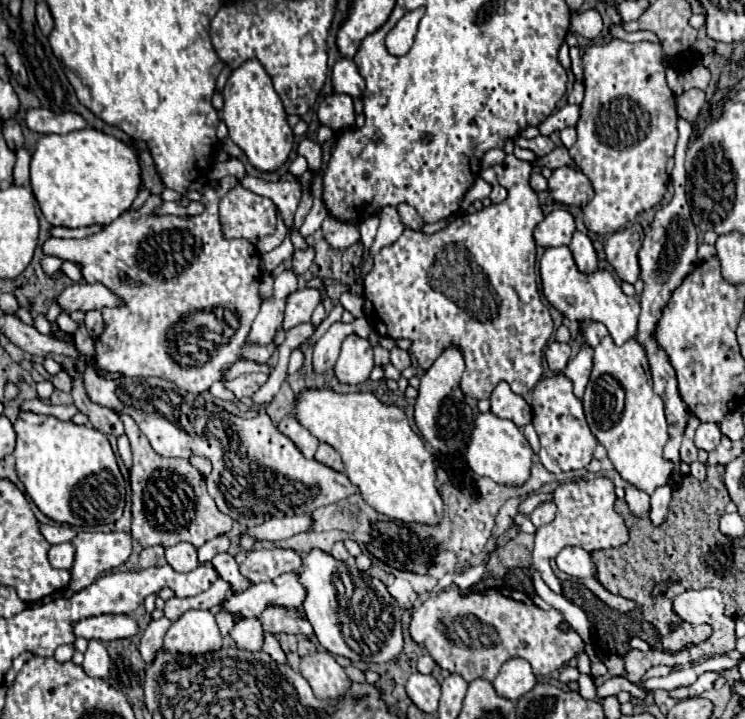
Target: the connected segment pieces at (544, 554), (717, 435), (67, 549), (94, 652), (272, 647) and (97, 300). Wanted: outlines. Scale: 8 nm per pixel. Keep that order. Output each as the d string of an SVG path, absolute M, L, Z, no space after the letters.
M597 476L595 480L577 478L573 482L559 484L553 492L557 516L551 524L541 526L535 534L532 567L541 572L541 578L554 593L562 595L562 588L549 562L551 558L555 558L555 554L559 554L563 546L583 546L583 550L593 552L601 548L619 548L629 542L627 524L613 508L615 498L615 486L607 476Z
M705 422L695 432L695 444L697 444L697 448L703 448L703 450L709 452L719 444L721 436L723 434L721 434L721 430L719 430L719 426L715 422Z
M71 542L65 544L57 544L49 550L49 562L53 568L63 568L63 570L71 570L73 562L75 562L75 548Z
M89 640L89 648L85 652L83 670L93 678L105 678L110 673L111 659L105 646L99 640Z
M265 632L263 652L271 654L271 658L275 658L277 662L285 662L285 654L283 654L283 650L281 650L281 646L279 646L279 640L277 640L273 634L269 634L269 632Z
M95 282L95 284L73 284L65 288L57 296L57 302L61 304L63 312L69 314L73 310L89 312L101 310L105 306L115 306L119 304L119 298L115 298L115 294L111 294L111 290L105 288L101 282Z

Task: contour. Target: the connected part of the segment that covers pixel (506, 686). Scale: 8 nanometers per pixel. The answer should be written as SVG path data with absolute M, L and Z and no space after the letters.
M511 658L501 666L499 676L493 680L493 686L499 696L509 700L519 700L523 694L533 690L537 676L531 670L531 664L525 658Z

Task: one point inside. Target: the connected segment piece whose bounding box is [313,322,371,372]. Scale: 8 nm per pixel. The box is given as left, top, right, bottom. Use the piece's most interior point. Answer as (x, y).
(327, 348)

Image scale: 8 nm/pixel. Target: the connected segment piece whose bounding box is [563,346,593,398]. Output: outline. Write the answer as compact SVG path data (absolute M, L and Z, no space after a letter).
M581 346L581 352L575 358L571 358L563 370L563 374L573 382L573 392L577 398L583 398L585 386L589 382L591 366L593 366L593 350L587 346Z

